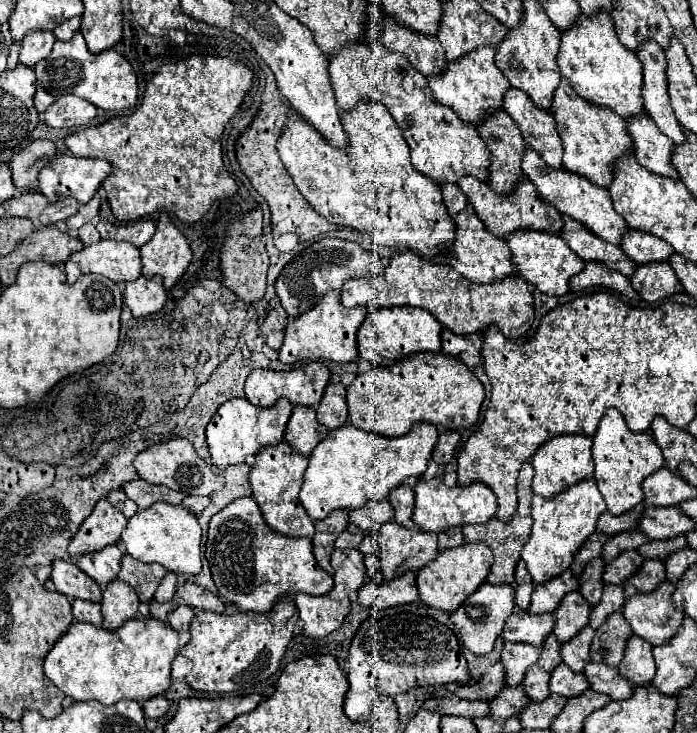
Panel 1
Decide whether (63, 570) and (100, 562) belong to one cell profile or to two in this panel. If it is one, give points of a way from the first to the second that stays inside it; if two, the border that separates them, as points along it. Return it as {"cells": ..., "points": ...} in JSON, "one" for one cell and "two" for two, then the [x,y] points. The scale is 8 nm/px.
{"cells":"two","points":[[74,559],[75,564],[81,569],[81,572],[86,573],[88,577],[91,577],[94,581],[96,581],[98,585],[101,585],[102,589]]}

